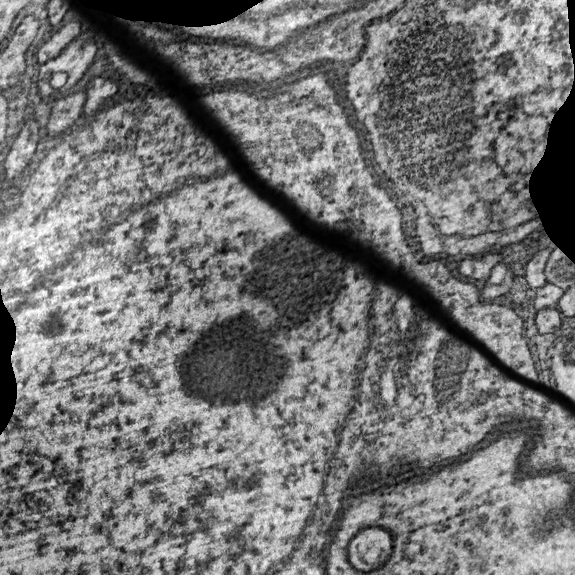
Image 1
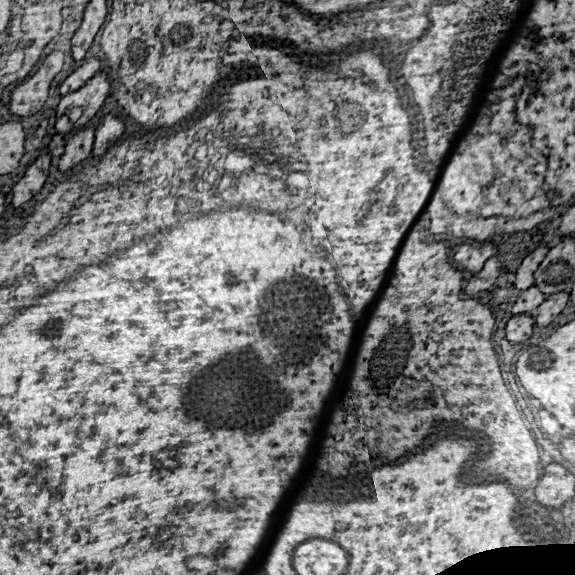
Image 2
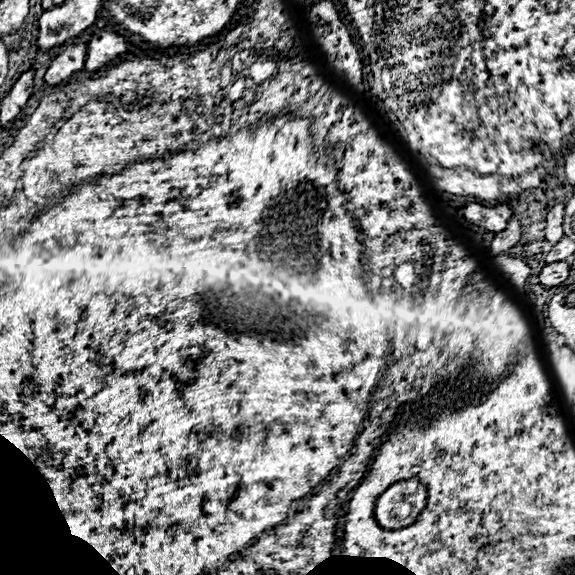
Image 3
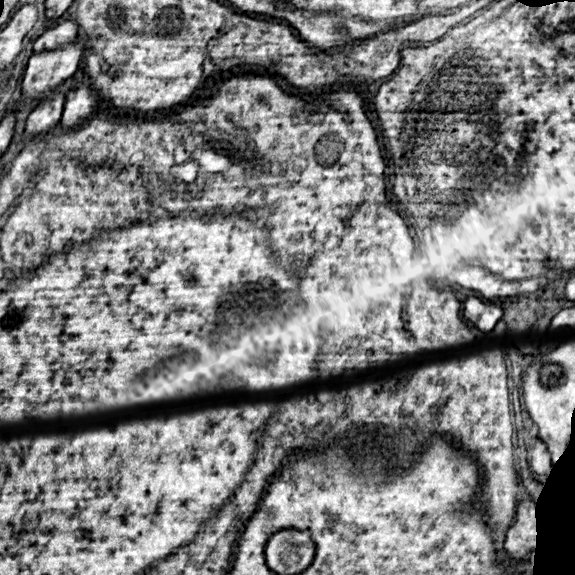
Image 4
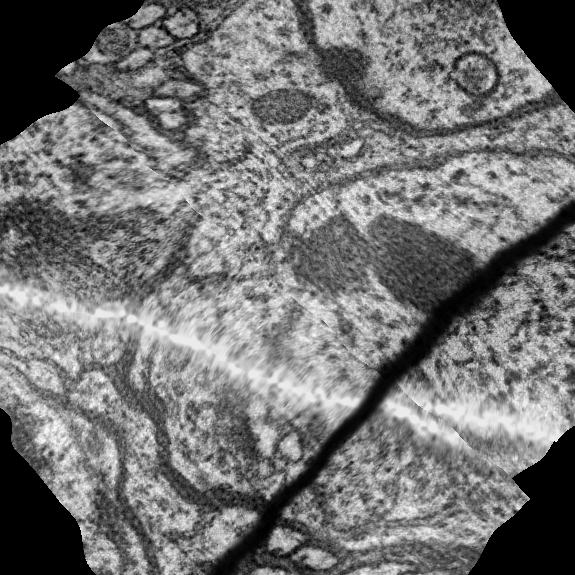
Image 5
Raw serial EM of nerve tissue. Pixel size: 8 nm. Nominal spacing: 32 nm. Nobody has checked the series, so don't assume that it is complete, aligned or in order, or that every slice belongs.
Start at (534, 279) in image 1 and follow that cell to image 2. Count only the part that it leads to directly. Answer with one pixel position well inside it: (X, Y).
(524, 280)

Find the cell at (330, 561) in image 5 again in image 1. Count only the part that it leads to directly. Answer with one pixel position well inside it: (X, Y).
(66, 112)

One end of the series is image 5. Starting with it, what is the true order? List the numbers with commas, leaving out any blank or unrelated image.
5, 4, 3, 2, 1

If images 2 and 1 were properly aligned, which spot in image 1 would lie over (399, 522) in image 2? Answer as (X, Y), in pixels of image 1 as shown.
(458, 519)

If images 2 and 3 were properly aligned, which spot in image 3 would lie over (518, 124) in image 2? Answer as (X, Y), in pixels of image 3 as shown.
(478, 70)

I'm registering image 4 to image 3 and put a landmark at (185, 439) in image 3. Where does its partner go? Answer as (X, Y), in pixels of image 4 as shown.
(108, 454)

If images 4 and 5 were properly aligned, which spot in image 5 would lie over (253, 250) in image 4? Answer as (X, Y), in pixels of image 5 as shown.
(305, 327)

